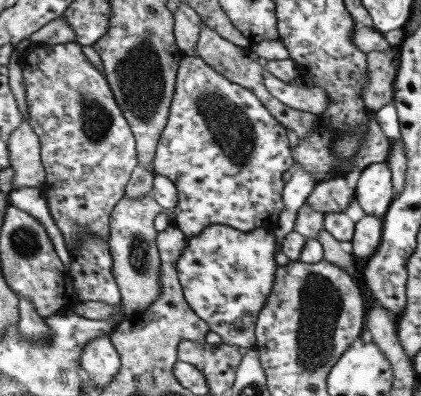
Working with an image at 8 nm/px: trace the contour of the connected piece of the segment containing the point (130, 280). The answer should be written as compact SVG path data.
M149 193L131 199L131 197L122 196L112 208L109 213L109 237L107 244L109 245L109 252L112 258L111 274L118 286L121 301L123 303L123 311L126 316L133 313L141 313L151 305L152 301L159 296L160 284L159 284L159 257L157 247L155 246L155 235L157 231L154 230L152 220L156 217L157 213L164 212Z

